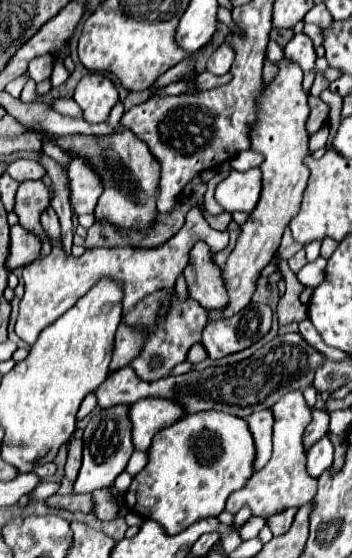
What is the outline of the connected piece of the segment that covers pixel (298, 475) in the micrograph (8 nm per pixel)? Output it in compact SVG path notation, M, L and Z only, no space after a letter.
M300 391L286 393L280 401L276 401L276 405L272 405L272 415L274 415L272 457L262 471L254 473L248 479L248 485L244 485L244 489L230 495L230 499L226 503L226 511L232 515L244 505L248 505L254 515L272 515L272 513L276 513L280 509L288 509L288 507L298 509L298 507L310 503L312 497L316 495L318 481L306 473L306 455L302 449L304 429L312 421L312 413L310 413L302 393Z

